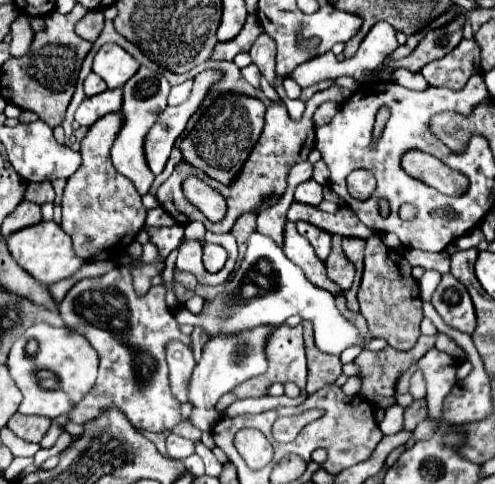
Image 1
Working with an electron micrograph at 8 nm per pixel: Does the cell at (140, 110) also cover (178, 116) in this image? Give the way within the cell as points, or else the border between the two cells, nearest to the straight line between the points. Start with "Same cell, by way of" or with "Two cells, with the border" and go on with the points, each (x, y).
Two cells, with the border (155, 176), (147, 166), (146, 158), (144, 157), (144, 141), (146, 133), (150, 132), (152, 125), (157, 121), (158, 115), (168, 105)

